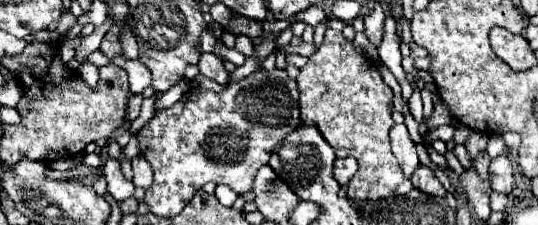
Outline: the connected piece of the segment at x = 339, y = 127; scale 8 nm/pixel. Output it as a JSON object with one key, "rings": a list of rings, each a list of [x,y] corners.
{"rings":[[[326,30],[322,46],[308,58],[298,78],[298,106],[304,124],[314,124],[324,140],[334,148],[336,158],[354,156],[360,164],[354,180],[348,182],[348,198],[352,200],[384,200],[404,196],[412,190],[412,182],[404,178],[396,156],[390,148],[392,90],[382,82],[378,68],[354,50],[354,44],[342,32]]]}

